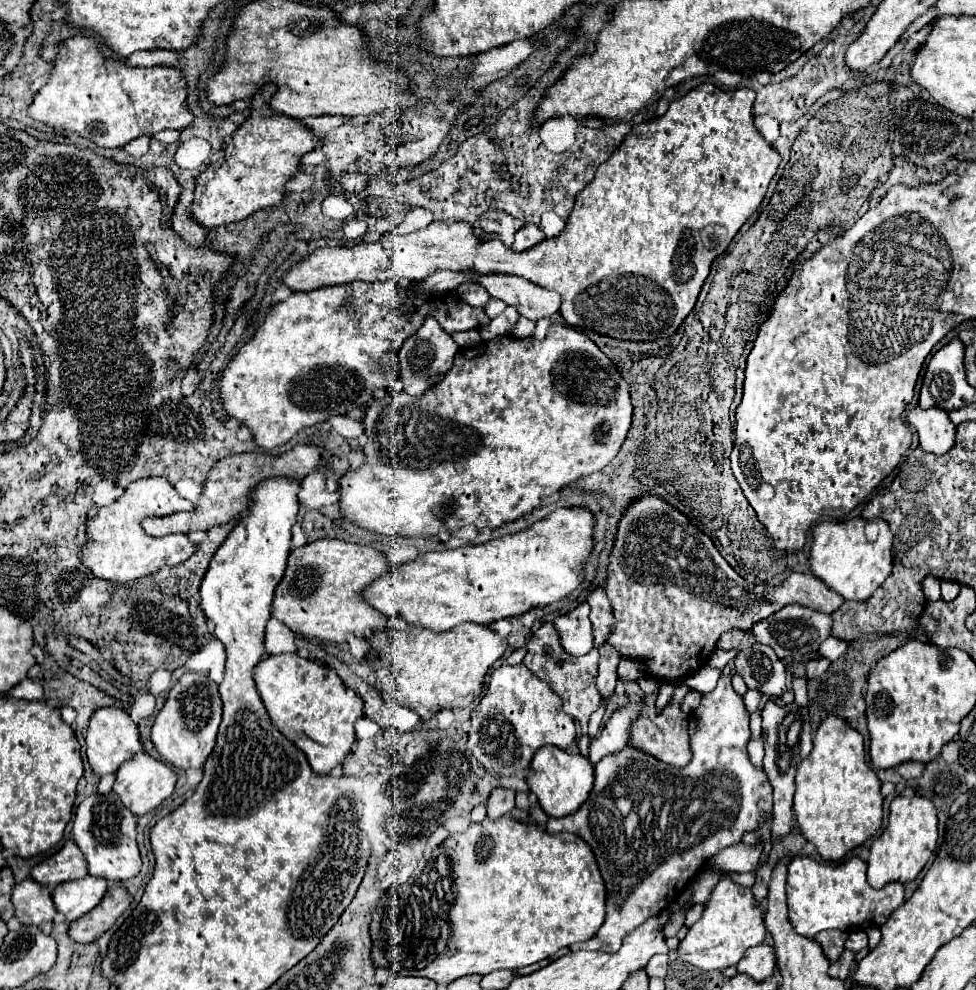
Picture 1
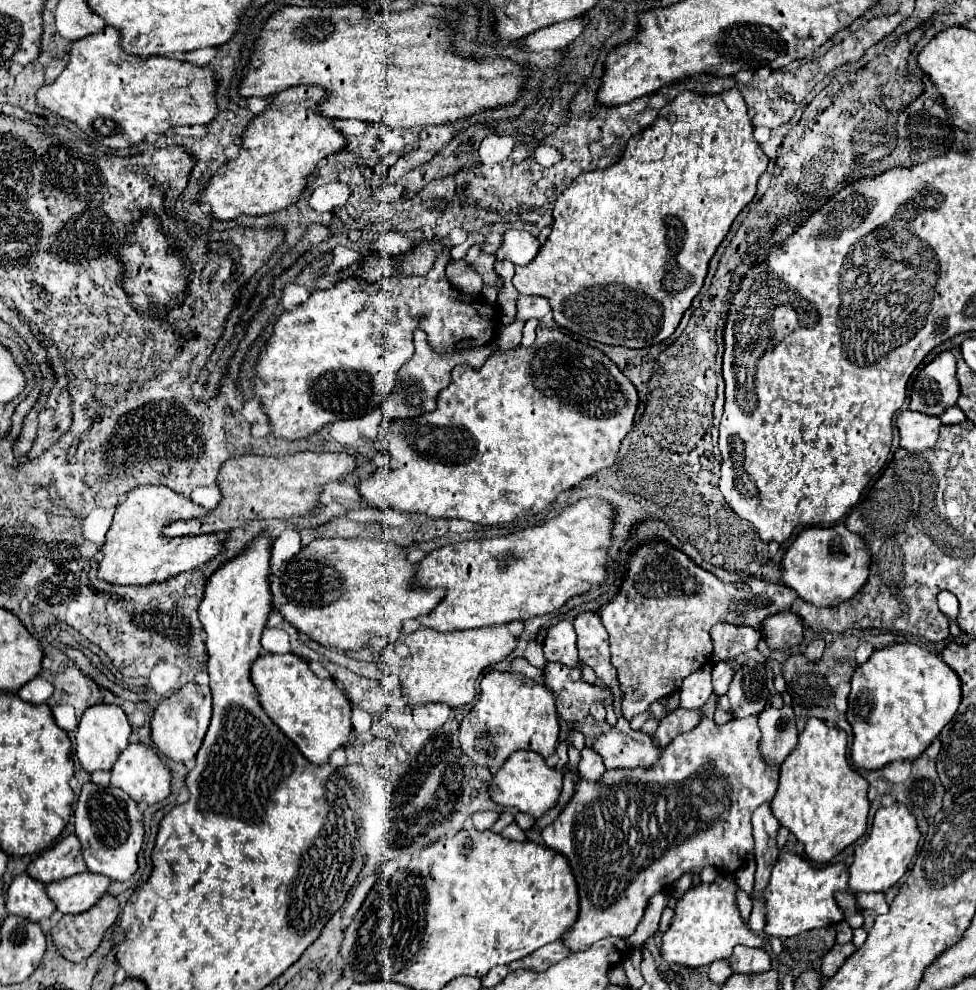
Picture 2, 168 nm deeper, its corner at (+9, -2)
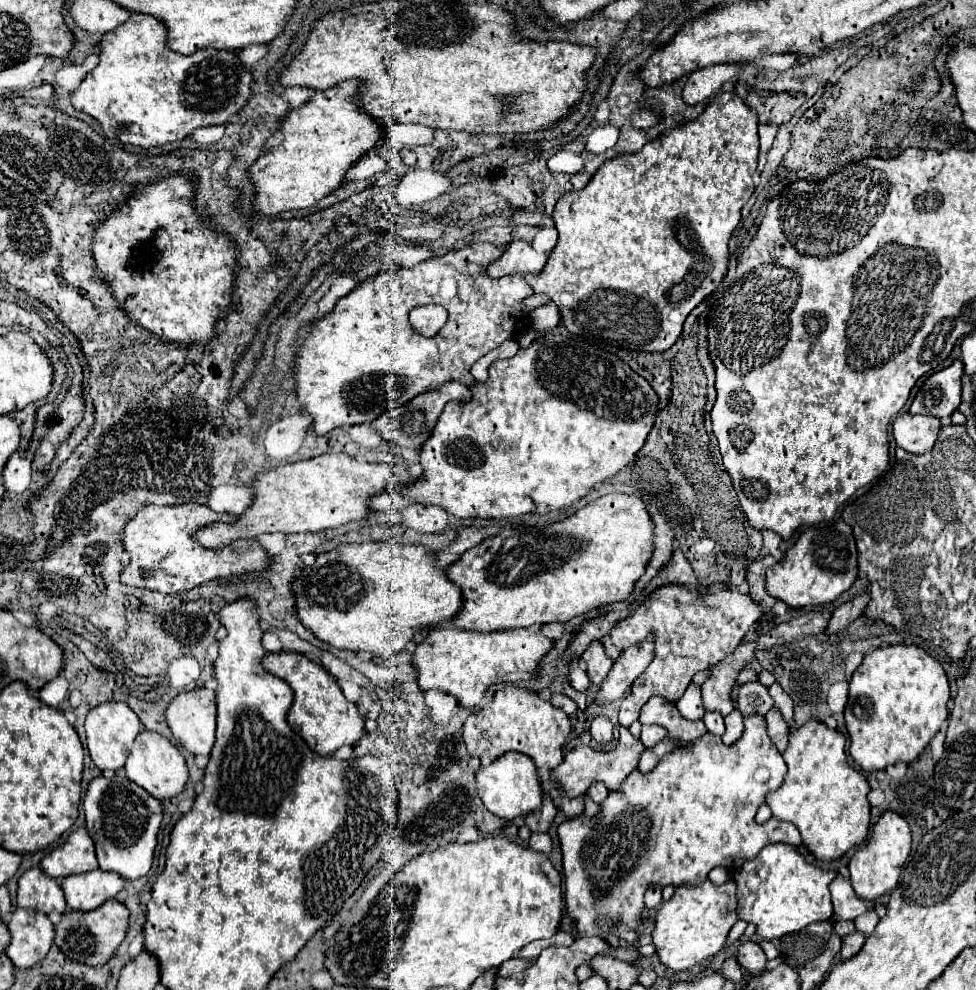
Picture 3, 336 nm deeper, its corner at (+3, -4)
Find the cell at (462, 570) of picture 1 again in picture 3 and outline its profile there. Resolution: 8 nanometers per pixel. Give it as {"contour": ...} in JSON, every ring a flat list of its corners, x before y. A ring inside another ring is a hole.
{"contour":[[606,494,562,522,530,530,502,530,460,554,458,560,446,568,448,580,462,590,462,606,452,618,452,626,478,632,530,628,550,622,568,622,592,608,626,600,650,560,652,528,650,514,638,496]]}

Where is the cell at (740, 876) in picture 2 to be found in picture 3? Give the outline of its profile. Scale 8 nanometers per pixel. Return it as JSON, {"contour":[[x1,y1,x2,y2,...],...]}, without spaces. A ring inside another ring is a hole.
{"contour":[[766,846,766,850,758,854,758,858,746,862,734,876,738,884,738,916,746,922,756,924,758,934,764,940,798,932,812,922,824,922,834,914,828,884,836,876,836,870,826,872,808,864,794,846]]}

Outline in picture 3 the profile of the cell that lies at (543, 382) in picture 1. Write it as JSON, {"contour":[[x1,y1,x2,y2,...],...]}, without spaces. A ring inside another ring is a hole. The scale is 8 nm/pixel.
{"contour":[[552,332,536,338,530,348,526,348,526,350,520,348,516,356,512,356,508,360,492,362,490,378,484,384,472,384,470,392,472,392,472,400,468,400,468,402,452,402,450,400,446,404,446,408,440,414,438,424,434,426,432,434,428,436,428,440,418,450,424,474,414,484,402,488,402,492,400,492,404,498,408,498,412,502,440,506,448,514,454,514,456,518,498,518,500,520,500,518,522,516,526,512,546,514,546,512,552,512,558,508,572,506,576,500,584,498,586,492,594,484,604,482,606,478,614,476,626,464,630,464,634,460,634,456,642,448,650,428,654,426,654,418,656,418,656,410,658,410,658,396,654,394,652,386,640,374,636,374,630,366,626,366,616,354,600,350,594,344,574,340,574,338,568,338,562,334,552,334]]}

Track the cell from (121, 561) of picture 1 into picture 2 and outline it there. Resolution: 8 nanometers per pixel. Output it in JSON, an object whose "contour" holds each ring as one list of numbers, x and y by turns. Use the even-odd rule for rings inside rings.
{"contour":[[138,486,134,488,126,502,116,508,114,522,106,534,102,546,104,560,100,562,98,578,120,586,146,586,154,582,164,582,180,572,200,568,214,560,224,544,216,534,208,536,186,536,186,538,166,538,162,530,182,518,206,516,210,510,194,504,190,498,176,494,166,486]]}

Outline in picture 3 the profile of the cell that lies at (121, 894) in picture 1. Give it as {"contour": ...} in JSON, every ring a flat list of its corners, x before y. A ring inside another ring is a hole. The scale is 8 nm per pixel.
{"contour":[[106,900,92,912,74,912,68,910,62,914,62,922,56,926,56,946,74,962,82,962,88,966,102,966,110,960,114,950,126,936,128,928,128,908,118,900]]}

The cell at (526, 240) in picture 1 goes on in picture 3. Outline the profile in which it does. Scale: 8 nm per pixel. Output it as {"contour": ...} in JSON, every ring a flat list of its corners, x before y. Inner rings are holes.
{"contour":[[514,240,504,248,498,260,488,264,488,276,502,278,508,274,526,274,526,272,538,274,544,268,546,260,548,256,536,252,530,242]]}

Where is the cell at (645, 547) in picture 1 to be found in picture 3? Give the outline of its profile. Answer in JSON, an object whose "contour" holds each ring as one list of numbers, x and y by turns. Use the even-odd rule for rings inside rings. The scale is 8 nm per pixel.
{"contour":[[666,584,656,588,628,618,616,622,610,630,610,640,622,653,632,644,642,644,648,634,654,636,654,662,650,668,634,680,630,694,620,706,620,724,630,726,638,720,640,708,652,696,664,696,670,702,678,702,686,692,692,676,698,670,714,666,732,654,742,636,764,616,764,606,758,604,750,594,738,590,706,592,700,586]]}

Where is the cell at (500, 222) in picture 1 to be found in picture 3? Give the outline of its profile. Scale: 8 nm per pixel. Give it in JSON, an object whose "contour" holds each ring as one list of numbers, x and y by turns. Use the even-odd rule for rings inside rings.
{"contour":[[548,302,530,314,530,326,538,332,552,330,558,322,560,322,560,312,558,312,558,306,554,302]]}

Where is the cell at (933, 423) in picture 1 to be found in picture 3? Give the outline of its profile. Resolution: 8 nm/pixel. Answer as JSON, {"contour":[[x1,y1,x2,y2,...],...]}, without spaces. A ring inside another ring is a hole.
{"contour":[[902,414,892,424,894,440,900,448,904,448,910,454,924,454,928,452,940,432,942,424,934,416,914,416,914,414]]}

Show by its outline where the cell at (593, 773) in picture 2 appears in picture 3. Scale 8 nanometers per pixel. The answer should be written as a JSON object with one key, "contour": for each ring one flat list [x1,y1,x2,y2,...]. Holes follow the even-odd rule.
{"contour":[[596,782,596,784,592,784,590,790,588,790,588,796,590,796,596,804,600,804,600,802,606,798,606,794,608,794,608,788,606,788,604,782]]}

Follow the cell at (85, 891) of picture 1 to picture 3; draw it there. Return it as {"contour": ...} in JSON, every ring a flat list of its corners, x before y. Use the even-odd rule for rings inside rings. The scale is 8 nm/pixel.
{"contour":[[96,868,86,874,64,878,60,886,64,890,68,908,88,912,98,908,106,900,114,898,122,890,124,878,118,878,118,874,110,874]]}

